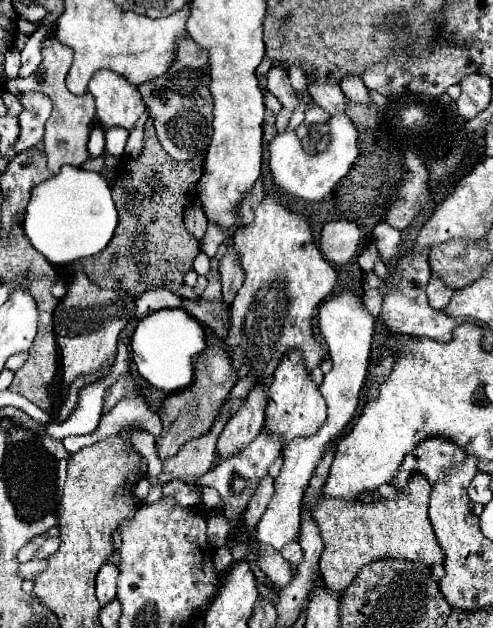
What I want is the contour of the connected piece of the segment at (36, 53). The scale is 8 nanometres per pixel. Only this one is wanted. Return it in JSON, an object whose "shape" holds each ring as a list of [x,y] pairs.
{"shape":[[[40,26],[40,28],[28,38],[26,46],[22,48],[22,66],[20,66],[20,74],[18,74],[20,78],[30,76],[30,74],[38,68],[38,64],[42,62],[42,56],[40,56],[40,42],[44,40],[44,36],[46,36],[46,28]]]}

